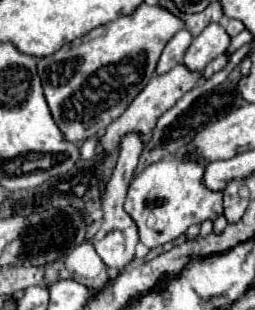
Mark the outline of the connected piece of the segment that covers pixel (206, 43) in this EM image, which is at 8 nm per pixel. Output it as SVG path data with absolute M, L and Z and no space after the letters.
M209 24L199 36L195 36L193 44L189 46L183 64L189 70L203 70L213 58L227 52L231 36L225 32L221 24Z

